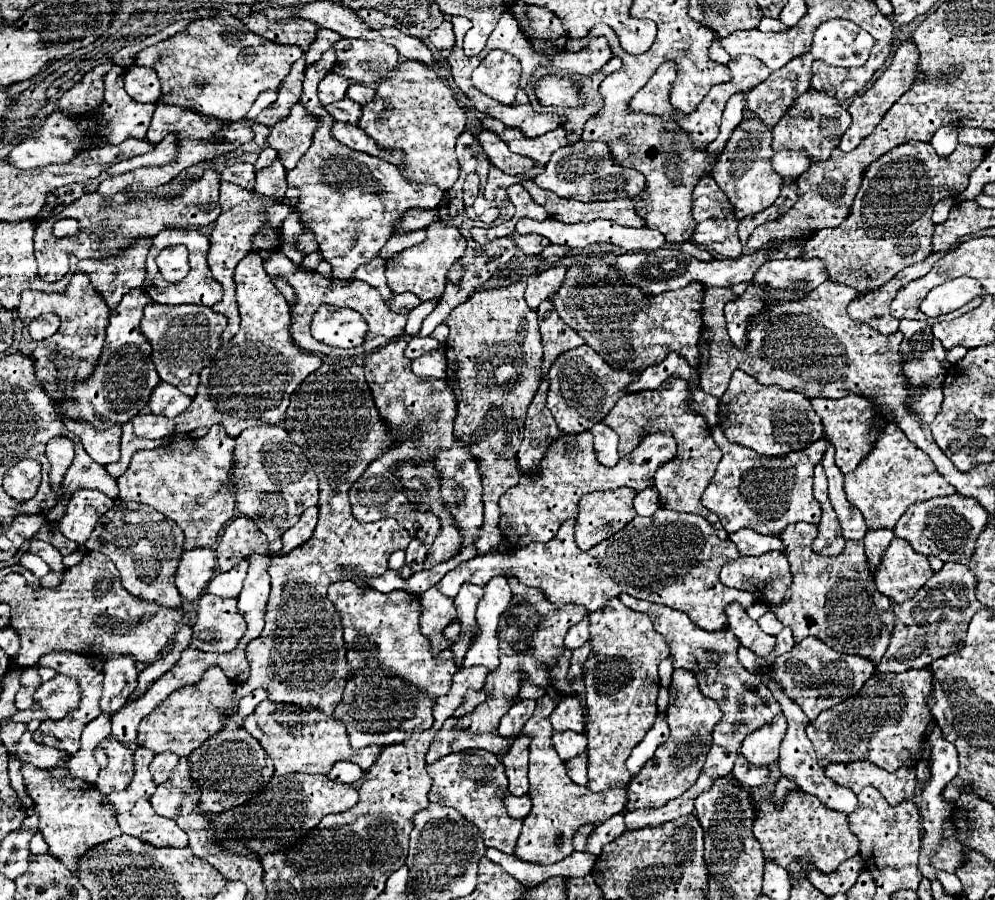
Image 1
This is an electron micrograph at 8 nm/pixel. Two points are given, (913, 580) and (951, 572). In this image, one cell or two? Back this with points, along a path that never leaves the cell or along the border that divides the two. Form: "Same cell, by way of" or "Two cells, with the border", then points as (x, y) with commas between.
Two cells, with the border (893, 603), (904, 603), (904, 601), (914, 597), (918, 589), (921, 589), (935, 572)

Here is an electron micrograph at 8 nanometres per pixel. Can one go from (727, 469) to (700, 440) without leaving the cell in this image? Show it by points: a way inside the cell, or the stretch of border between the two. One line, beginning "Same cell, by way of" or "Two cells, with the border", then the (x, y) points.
Two cells, with the border (711, 428), (712, 438), (722, 450), (723, 455), (701, 499)

